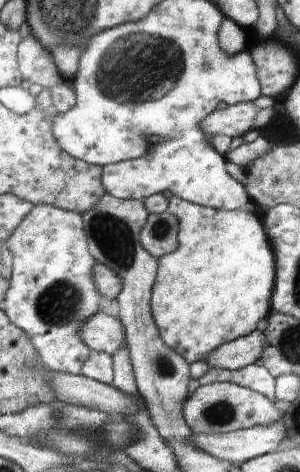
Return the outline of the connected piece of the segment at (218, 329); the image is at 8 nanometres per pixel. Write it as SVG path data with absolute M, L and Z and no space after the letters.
M171 195L166 211L174 213L180 220L179 247L158 258L159 272L151 292L151 311L162 339L184 360L189 364L206 361L212 351L250 334L270 316L273 311L271 298L275 281L275 254L261 218L252 209L215 209Z

